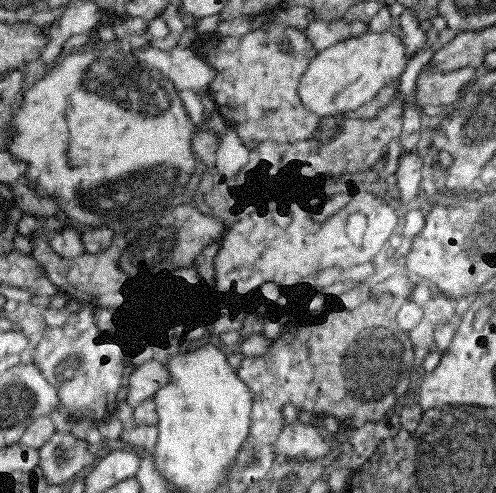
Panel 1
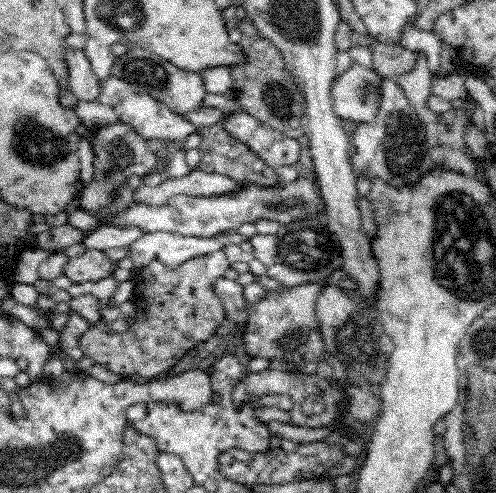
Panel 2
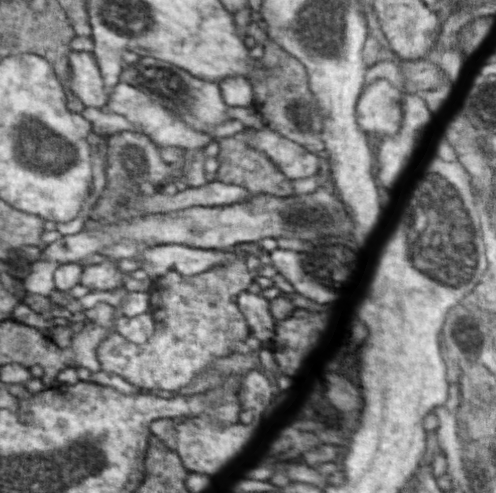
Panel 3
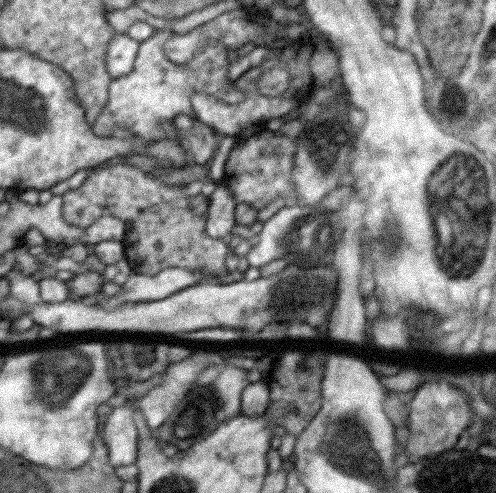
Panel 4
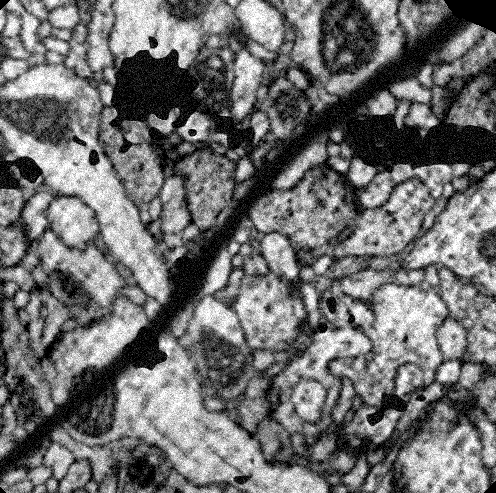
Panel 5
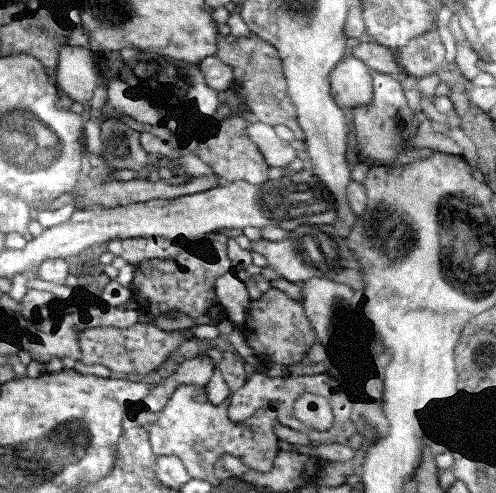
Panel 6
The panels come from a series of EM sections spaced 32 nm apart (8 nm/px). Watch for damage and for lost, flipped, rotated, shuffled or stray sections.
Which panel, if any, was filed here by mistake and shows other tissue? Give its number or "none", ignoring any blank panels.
1

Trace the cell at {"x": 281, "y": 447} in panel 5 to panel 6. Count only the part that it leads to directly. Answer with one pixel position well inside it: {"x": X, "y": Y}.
{"x": 368, "y": 418}

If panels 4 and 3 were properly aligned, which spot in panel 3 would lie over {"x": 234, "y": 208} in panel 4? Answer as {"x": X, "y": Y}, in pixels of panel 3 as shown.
{"x": 273, "y": 315}

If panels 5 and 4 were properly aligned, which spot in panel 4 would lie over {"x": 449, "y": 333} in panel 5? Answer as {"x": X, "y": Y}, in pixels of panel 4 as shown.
{"x": 119, "y": 62}

